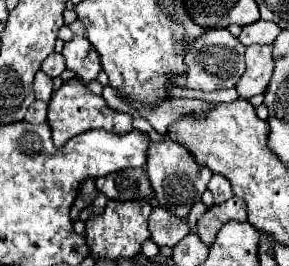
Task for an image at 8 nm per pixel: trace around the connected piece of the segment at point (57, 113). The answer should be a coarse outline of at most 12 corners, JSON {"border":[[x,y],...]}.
{"border":[[78,78],[48,102],[56,148],[102,128],[132,132],[132,116],[110,110]]}

